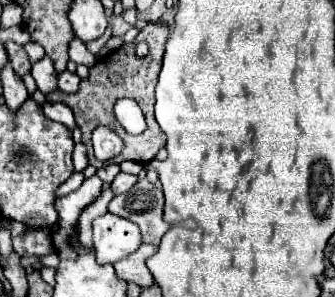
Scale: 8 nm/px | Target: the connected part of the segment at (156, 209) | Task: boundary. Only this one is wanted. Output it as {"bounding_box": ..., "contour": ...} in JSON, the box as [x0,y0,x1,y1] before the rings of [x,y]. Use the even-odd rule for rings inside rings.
{"bounding_box":[109,179,171,245],"contour":[[[139,179],[131,191],[113,197],[109,203],[109,213],[137,223],[143,243],[159,245],[161,237],[171,227],[163,221],[163,191],[147,179]],[[143,193],[149,195],[149,199],[141,197]]]}

